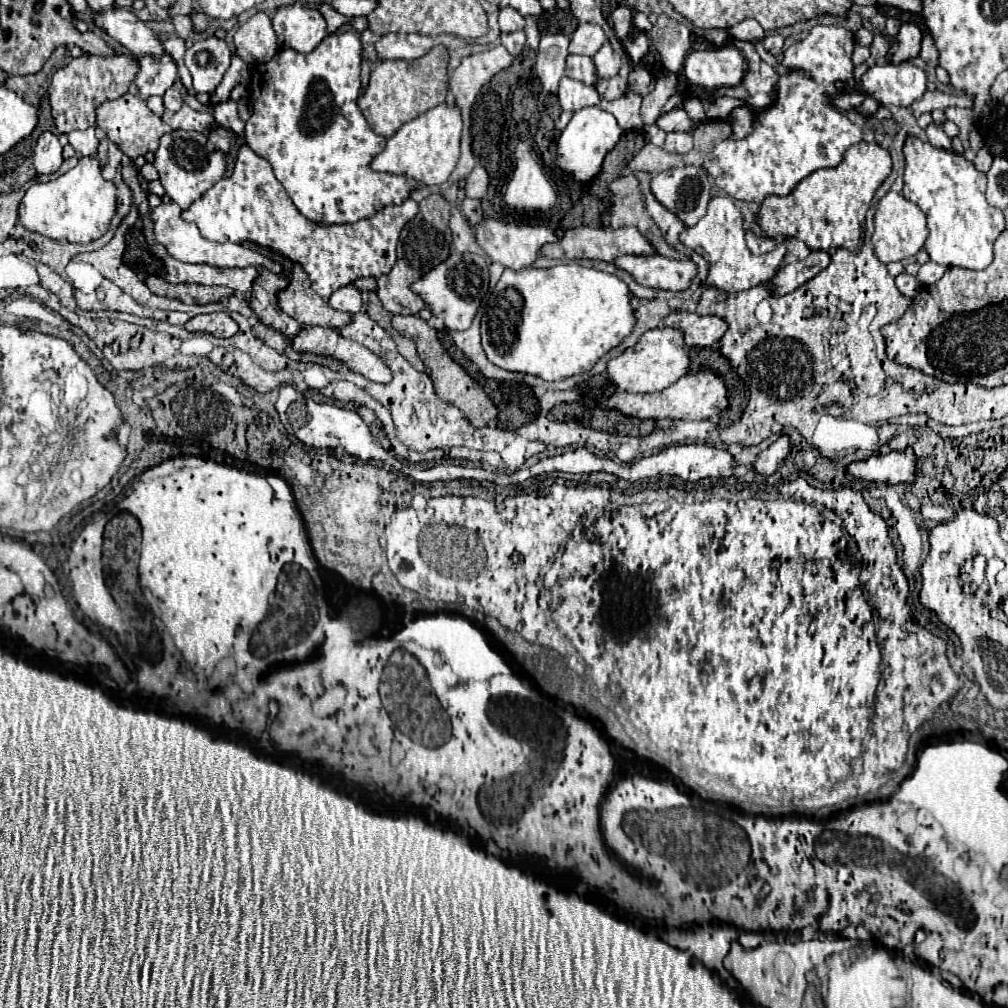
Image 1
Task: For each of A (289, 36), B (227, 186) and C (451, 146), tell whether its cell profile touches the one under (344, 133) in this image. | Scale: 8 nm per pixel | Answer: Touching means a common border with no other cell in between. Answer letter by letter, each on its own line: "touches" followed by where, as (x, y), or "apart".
A: touches (303, 52)
B: touches (299, 210)
C: touches (391, 173)

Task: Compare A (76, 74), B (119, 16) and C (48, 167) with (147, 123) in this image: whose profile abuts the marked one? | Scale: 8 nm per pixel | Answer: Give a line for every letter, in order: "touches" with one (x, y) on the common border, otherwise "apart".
A: touches (106, 101)
B: apart
C: apart

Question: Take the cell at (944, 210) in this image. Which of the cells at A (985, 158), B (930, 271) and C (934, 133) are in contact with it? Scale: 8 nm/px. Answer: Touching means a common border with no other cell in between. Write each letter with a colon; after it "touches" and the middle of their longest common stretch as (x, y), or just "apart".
A: touches (978, 169)
B: touches (938, 263)
C: touches (938, 147)

